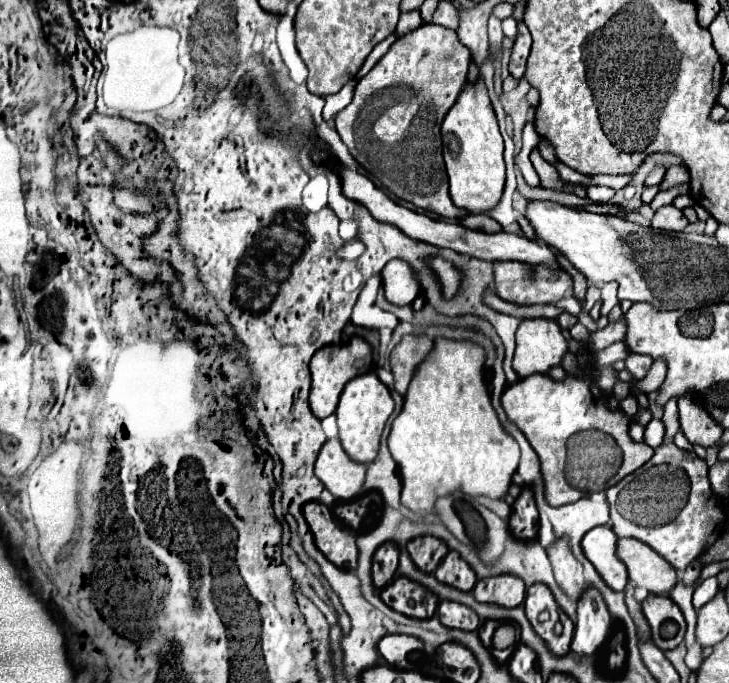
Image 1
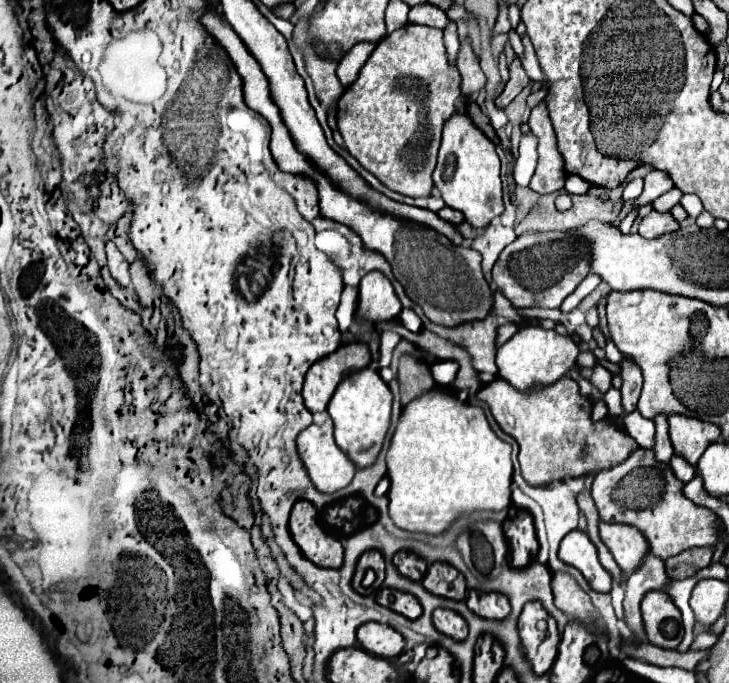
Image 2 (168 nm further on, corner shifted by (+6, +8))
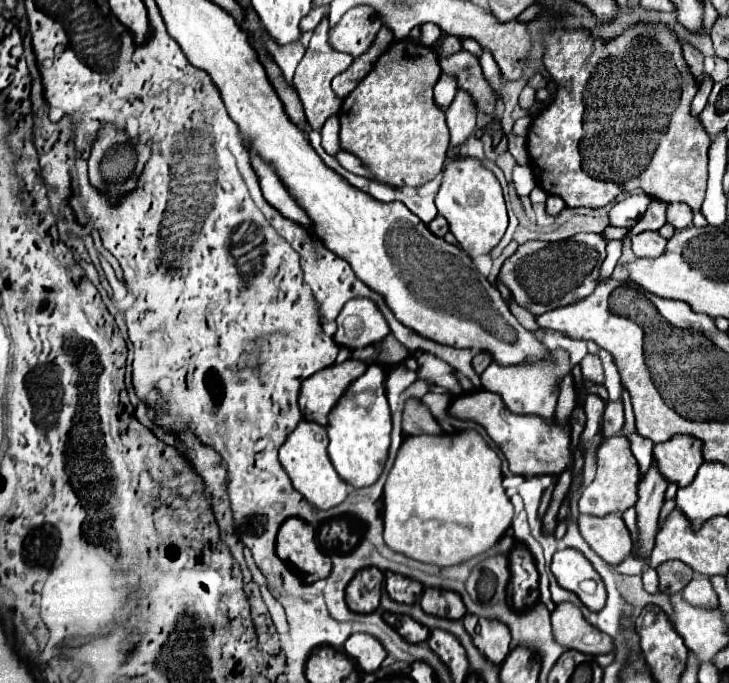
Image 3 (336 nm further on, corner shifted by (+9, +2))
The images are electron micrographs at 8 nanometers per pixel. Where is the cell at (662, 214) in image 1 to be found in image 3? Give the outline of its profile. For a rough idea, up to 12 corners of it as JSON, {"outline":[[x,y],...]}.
{"outline":[[642,232],[632,238],[636,256],[654,258],[666,248],[658,232]]}

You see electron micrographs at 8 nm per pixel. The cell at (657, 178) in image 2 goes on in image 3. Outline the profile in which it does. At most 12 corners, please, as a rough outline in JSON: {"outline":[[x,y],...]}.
{"outline":[[602,234],[524,242],[498,280],[540,316],[598,284]]}

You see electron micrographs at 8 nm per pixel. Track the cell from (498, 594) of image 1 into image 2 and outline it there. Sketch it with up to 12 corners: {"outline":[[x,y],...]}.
{"outline":[[469,590],[465,604],[485,620],[505,620],[509,600]]}

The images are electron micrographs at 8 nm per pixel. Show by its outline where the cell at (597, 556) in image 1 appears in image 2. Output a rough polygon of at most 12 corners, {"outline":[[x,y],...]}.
{"outline":[[581,530],[569,532],[559,560],[593,578],[595,592],[609,592],[611,574],[599,564],[597,548]]}

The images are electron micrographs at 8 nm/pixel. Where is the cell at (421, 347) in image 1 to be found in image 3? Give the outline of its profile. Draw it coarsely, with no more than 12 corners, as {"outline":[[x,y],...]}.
{"outline":[[418,398],[402,410],[404,434],[442,434],[442,428]]}

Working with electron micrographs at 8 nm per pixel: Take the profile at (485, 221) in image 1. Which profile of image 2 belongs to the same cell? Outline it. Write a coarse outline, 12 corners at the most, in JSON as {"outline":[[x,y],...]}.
{"outline":[[449,206],[439,210],[439,218],[455,224],[465,220],[459,210]]}

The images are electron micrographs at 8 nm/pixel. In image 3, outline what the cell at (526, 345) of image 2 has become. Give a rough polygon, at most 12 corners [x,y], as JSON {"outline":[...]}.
{"outline":[[568,352],[482,372],[482,386],[512,412],[550,420]]}

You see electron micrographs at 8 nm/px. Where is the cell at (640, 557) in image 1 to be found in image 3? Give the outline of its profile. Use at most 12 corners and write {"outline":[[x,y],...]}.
{"outline":[[580,516],[580,532],[612,566],[632,552],[620,516]]}

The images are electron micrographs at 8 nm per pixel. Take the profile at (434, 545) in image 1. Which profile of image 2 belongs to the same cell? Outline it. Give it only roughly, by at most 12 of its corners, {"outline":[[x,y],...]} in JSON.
{"outline":[[397,552],[393,566],[409,580],[423,580],[427,562],[413,552]]}

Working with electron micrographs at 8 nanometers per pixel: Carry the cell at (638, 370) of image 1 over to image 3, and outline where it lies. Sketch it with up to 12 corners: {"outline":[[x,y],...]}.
{"outline":[[622,400],[608,402],[602,420],[606,438],[620,434],[624,424]]}

